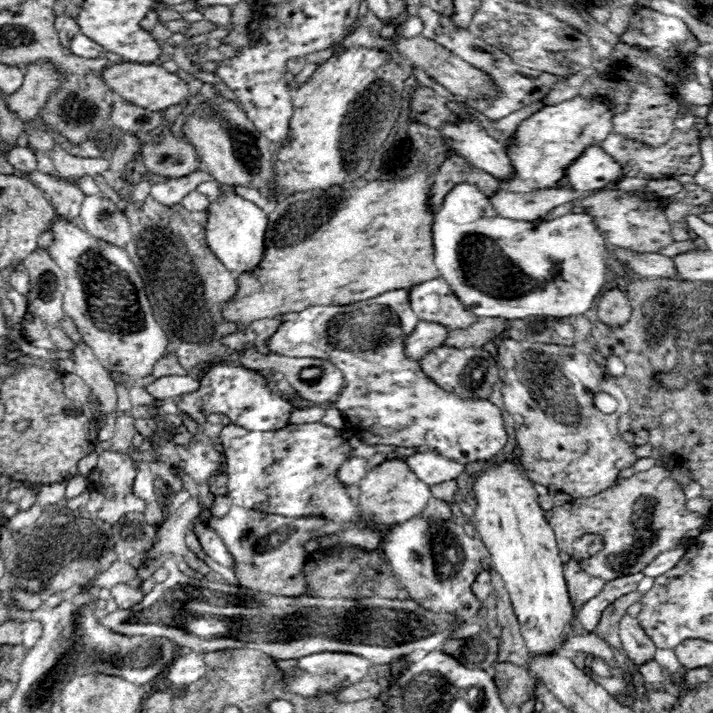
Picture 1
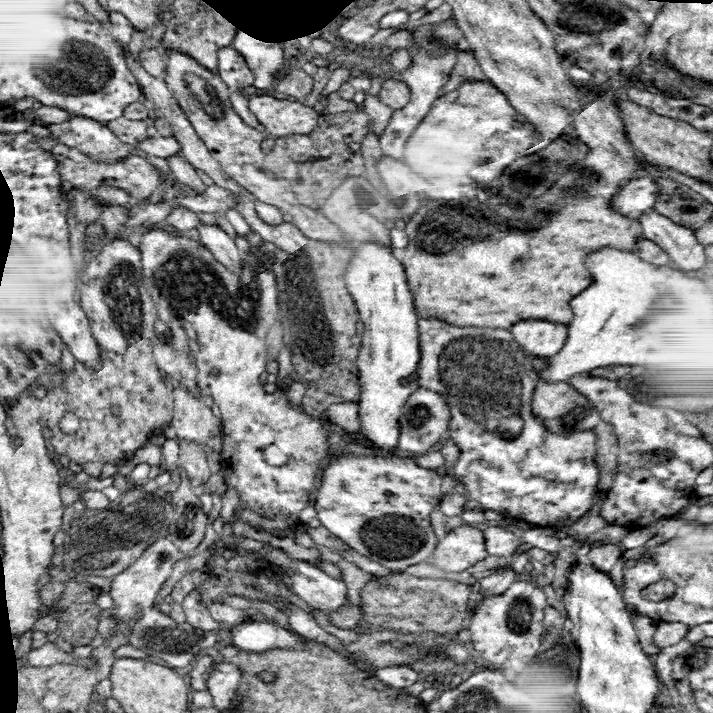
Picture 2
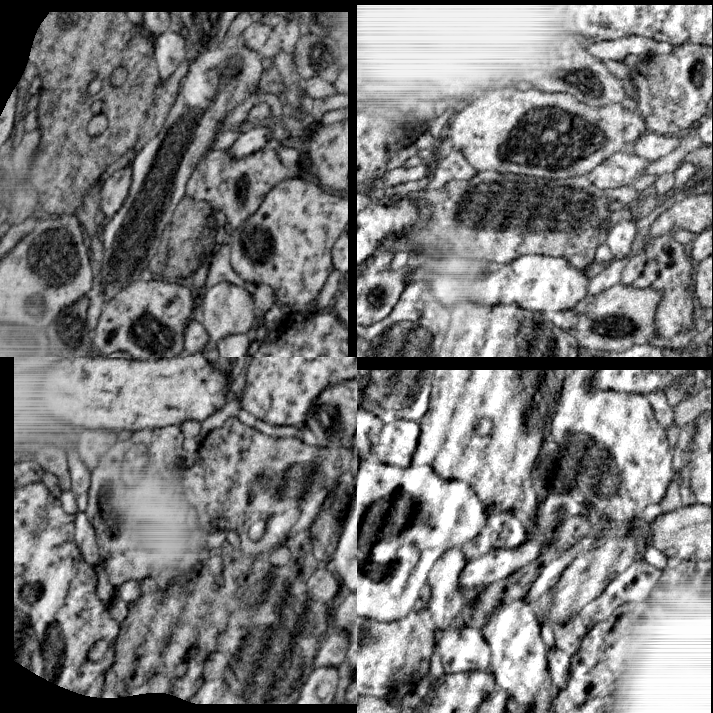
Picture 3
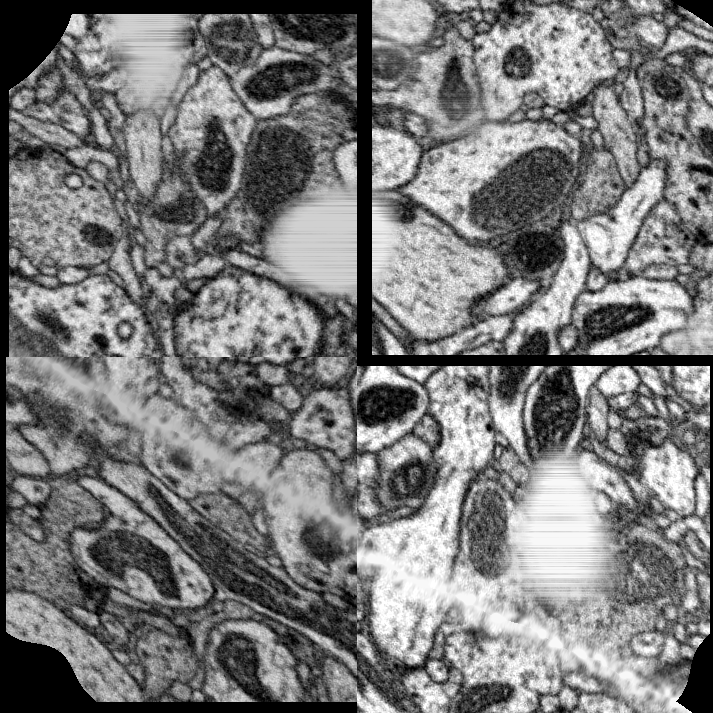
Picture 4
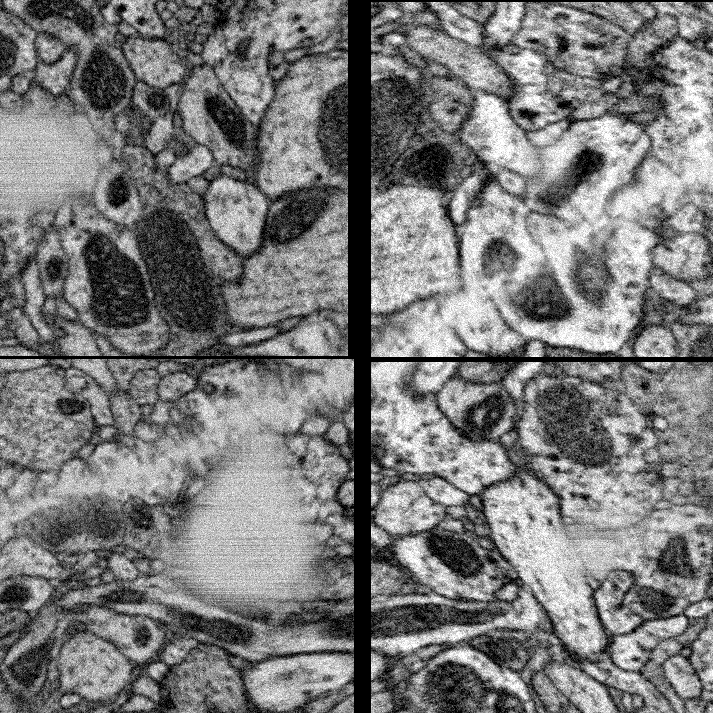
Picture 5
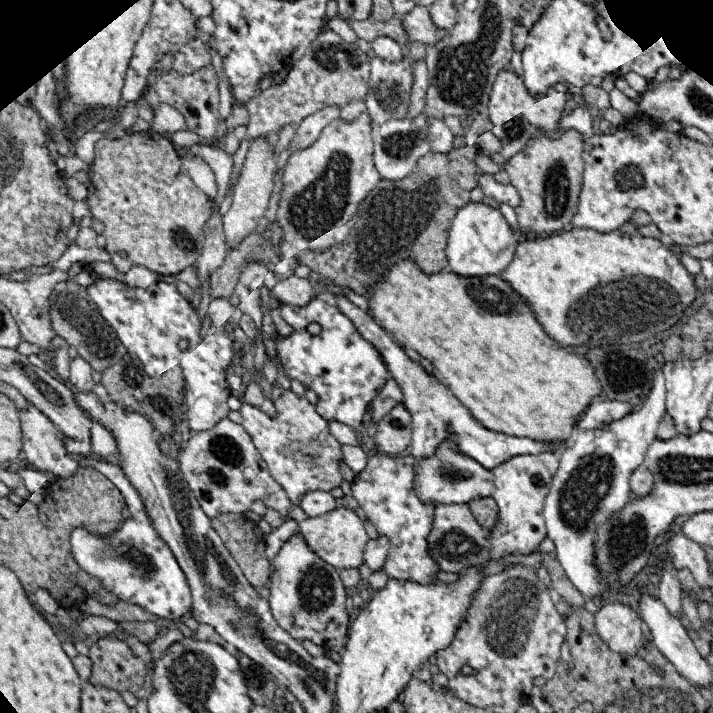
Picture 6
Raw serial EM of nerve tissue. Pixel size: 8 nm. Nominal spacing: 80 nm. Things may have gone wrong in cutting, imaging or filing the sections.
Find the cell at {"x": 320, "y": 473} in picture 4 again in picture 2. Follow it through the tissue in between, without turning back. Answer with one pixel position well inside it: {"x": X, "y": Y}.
{"x": 465, "y": 546}

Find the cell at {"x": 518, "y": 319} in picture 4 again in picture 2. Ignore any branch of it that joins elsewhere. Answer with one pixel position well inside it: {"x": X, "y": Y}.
{"x": 636, "y": 313}

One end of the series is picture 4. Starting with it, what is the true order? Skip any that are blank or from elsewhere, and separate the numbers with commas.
4, 6, 5, 1, 3, 2

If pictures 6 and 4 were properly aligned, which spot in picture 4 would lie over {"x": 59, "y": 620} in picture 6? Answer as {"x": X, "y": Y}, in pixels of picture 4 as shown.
{"x": 103, "y": 630}

